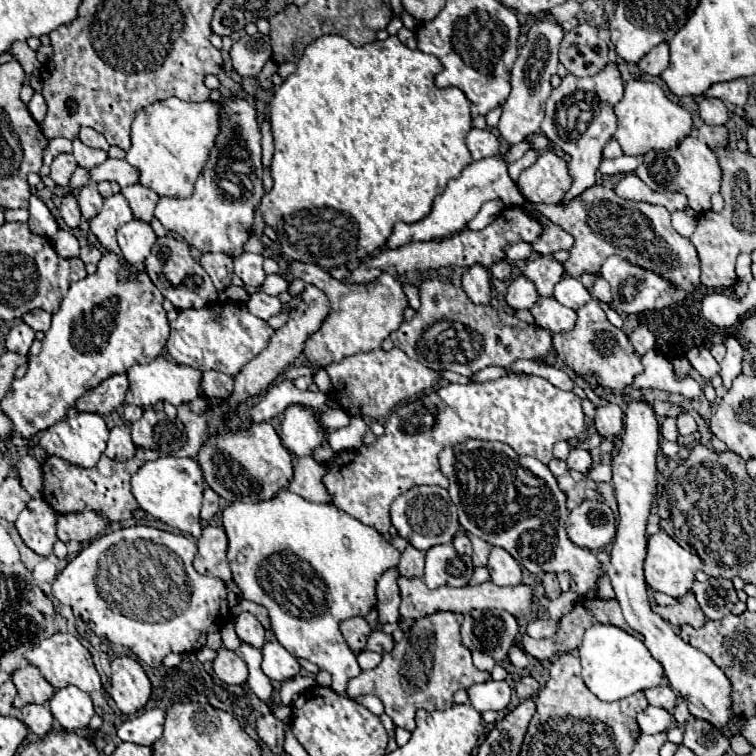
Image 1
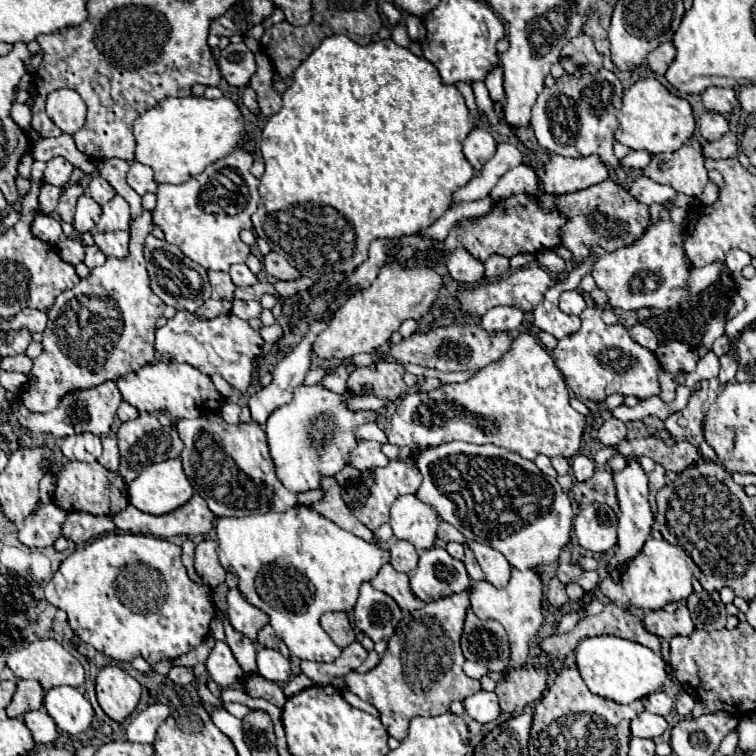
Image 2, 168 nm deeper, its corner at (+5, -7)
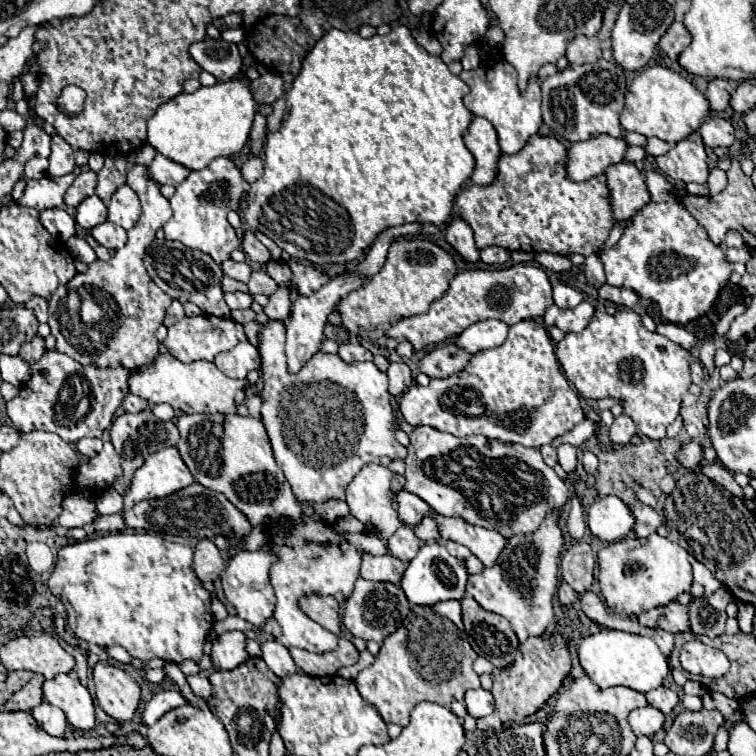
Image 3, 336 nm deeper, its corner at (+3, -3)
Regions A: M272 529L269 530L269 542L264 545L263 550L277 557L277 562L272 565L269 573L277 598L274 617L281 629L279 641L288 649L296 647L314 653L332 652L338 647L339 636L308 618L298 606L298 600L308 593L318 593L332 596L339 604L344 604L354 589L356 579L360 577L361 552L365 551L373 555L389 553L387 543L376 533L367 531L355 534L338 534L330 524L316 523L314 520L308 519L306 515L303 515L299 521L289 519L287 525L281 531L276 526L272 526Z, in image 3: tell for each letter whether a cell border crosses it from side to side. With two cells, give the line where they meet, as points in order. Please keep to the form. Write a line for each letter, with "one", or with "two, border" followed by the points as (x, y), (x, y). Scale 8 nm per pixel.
A: one

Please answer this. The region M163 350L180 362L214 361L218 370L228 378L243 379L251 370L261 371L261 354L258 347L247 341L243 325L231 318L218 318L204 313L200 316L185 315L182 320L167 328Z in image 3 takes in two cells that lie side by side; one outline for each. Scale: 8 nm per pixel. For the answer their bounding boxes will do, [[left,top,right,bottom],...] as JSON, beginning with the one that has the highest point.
[[163,313,247,362],[214,341,261,379]]

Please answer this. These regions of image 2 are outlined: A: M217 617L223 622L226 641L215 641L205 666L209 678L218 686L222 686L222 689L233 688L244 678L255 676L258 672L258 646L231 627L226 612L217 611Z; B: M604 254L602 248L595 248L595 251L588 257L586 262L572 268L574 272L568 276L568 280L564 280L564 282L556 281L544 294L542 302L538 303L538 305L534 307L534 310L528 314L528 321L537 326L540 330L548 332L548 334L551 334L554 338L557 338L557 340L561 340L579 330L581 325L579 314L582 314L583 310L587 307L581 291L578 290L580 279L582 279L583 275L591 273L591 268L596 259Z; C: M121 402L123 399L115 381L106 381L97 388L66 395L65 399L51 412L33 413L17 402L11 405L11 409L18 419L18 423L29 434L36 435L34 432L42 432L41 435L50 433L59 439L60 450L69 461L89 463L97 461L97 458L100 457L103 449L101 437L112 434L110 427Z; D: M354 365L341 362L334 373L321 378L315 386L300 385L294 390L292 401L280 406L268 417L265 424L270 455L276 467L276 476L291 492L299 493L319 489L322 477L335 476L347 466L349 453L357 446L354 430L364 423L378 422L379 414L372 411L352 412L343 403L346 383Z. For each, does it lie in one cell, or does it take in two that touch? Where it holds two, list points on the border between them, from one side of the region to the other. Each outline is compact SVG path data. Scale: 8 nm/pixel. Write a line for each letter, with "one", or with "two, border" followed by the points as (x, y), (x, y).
A: two, border (225, 641), (234, 659), (244, 677)
B: two, border (577, 290), (565, 290), (558, 297), (558, 306), (566, 313), (578, 315)
C: two, border (100, 437), (91, 432), (82, 432), (66, 435), (59, 439)
D: two, border (318, 384), (330, 390), (342, 395)

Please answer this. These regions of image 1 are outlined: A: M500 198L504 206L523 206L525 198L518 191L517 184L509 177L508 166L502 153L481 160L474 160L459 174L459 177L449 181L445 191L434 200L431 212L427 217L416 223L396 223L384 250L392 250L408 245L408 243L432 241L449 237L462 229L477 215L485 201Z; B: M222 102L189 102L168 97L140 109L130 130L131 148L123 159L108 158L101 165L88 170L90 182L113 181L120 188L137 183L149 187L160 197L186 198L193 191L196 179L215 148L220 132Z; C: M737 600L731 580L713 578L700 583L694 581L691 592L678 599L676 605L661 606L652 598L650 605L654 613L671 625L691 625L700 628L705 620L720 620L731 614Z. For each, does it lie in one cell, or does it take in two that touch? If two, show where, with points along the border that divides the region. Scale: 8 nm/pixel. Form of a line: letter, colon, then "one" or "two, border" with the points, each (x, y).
A: one
B: two, border (123, 158), (139, 172), (140, 182)
C: two, border (691, 592), (694, 594), (696, 603), (706, 619)

